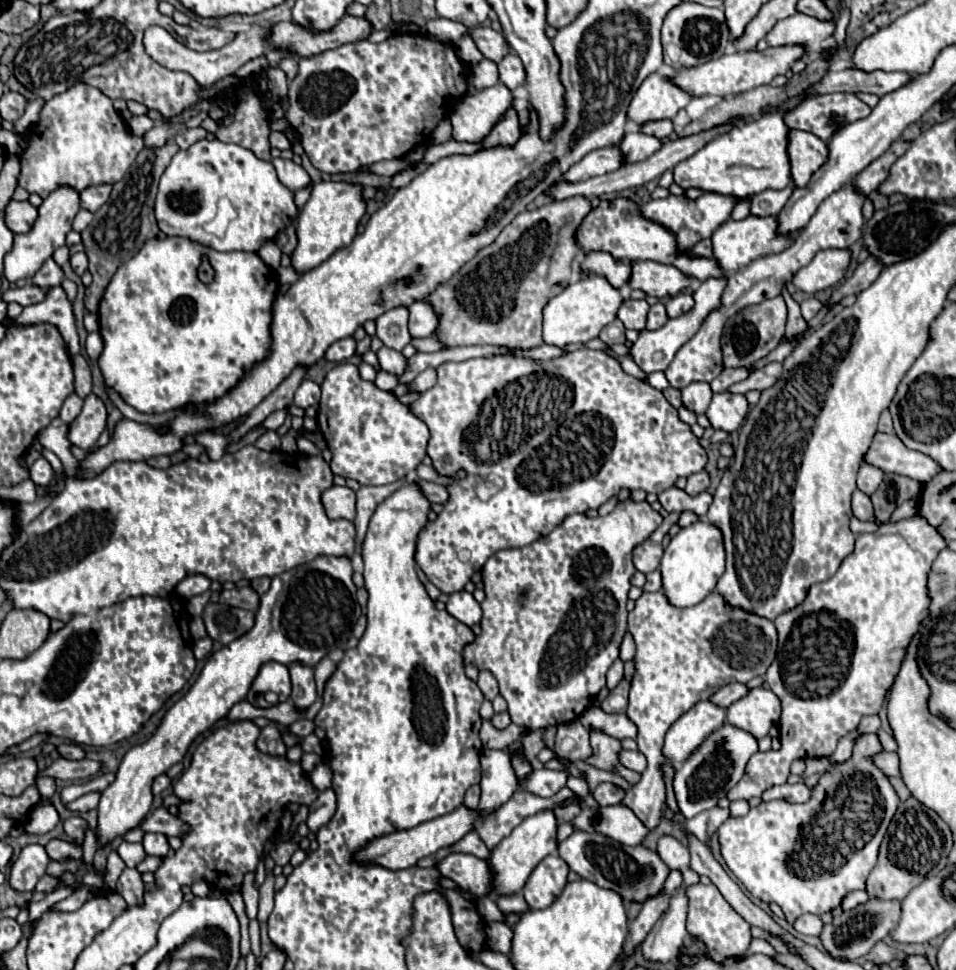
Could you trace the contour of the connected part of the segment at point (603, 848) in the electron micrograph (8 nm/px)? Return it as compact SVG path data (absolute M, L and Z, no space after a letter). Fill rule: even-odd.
M574 831L566 841L558 845L558 855L568 863L568 867L582 879L594 881L598 887L616 891L624 901L644 903L664 891L670 867L660 859L660 855L644 845L626 847L602 833Z

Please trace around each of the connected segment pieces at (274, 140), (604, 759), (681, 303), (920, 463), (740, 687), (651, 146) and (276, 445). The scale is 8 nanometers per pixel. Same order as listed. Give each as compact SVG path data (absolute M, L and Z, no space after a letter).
M272 131L272 133L270 133L270 147L276 147L276 149L284 151L284 149L290 149L290 141L286 139L284 133Z
M590 733L590 745L592 745L592 755L584 761L592 767L612 771L620 777L624 777L630 785L636 785L640 781L640 773L626 769L620 763L620 741L614 741L614 737L606 737L604 733Z
M678 293L666 301L668 317L680 317L682 313L690 311L692 307L694 307L694 299L690 293Z
M888 433L874 435L874 441L864 461L882 469L884 473L906 475L922 485L930 483L940 473L940 465L932 457L906 449L906 445L896 435Z
M730 683L730 685L724 685L722 689L718 689L718 693L714 693L710 697L710 701L714 701L716 705L722 705L724 709L730 707L734 701L742 699L750 689L744 685L744 683Z
M632 131L628 135L624 135L624 139L618 145L620 153L622 153L622 165L630 165L630 163L638 163L648 159L652 153L656 153L660 149L660 141L656 137L644 135L640 131Z
M266 431L257 439L255 446L262 449L262 451L278 451L281 447L281 437L276 431Z

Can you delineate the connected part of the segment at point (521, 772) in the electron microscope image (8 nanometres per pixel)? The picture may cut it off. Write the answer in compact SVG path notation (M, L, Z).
M518 751L518 753L514 755L514 759L512 759L512 765L514 765L514 771L516 771L516 775L518 775L518 777L526 777L526 775L532 771L530 763L526 763L526 761L524 761L524 757L522 757L522 751Z

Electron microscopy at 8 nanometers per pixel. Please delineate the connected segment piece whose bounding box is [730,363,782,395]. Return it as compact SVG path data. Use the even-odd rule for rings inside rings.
M768 363L766 367L756 369L754 373L750 373L744 381L732 385L730 391L744 395L750 389L756 389L756 391L768 389L770 385L774 385L774 381L778 381L778 373L782 373L782 365L780 363Z

